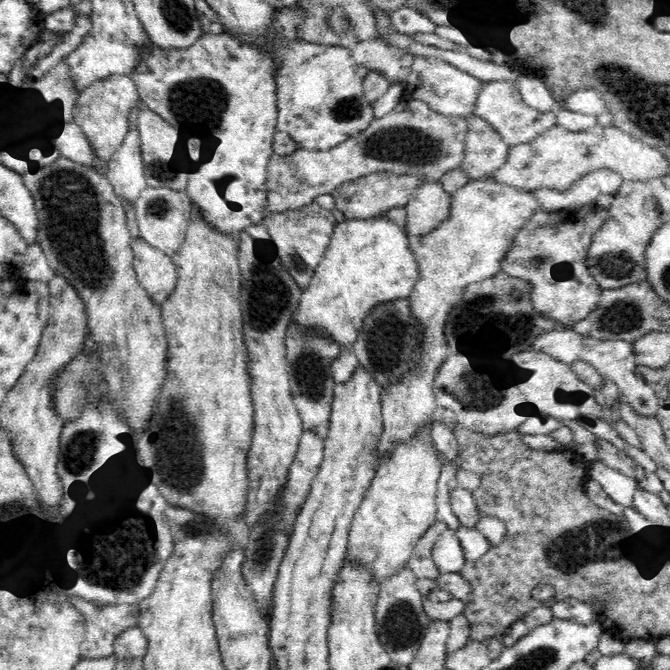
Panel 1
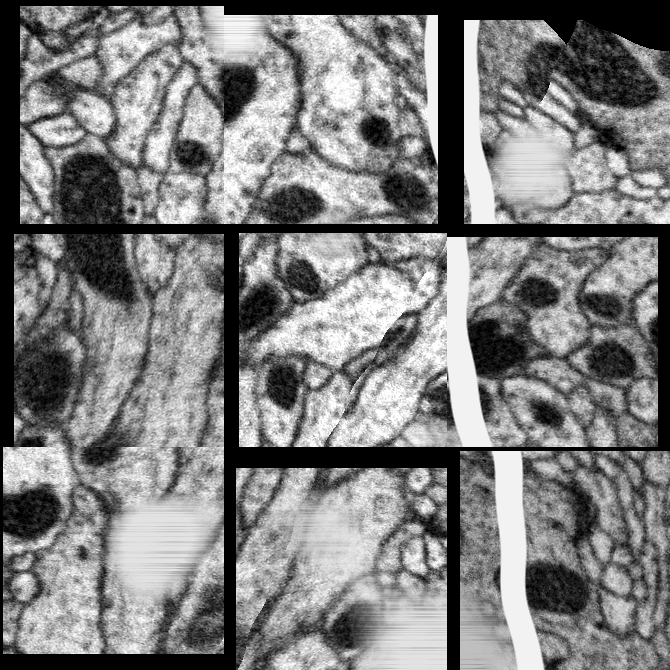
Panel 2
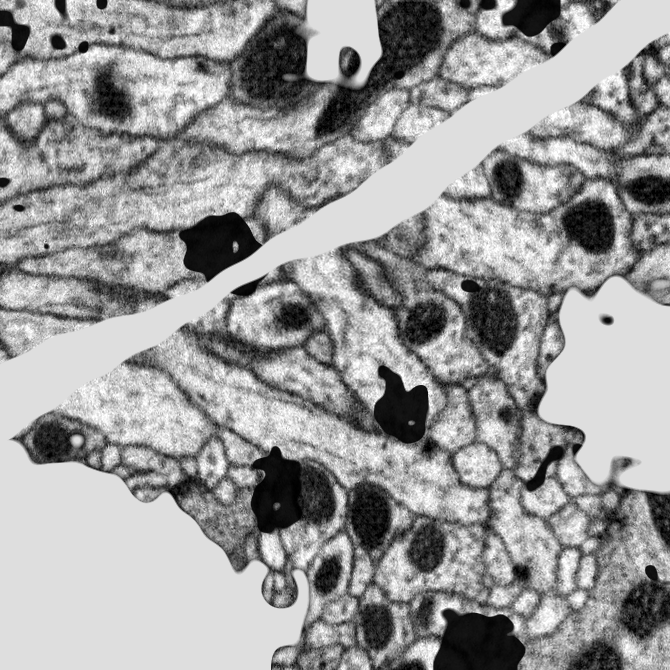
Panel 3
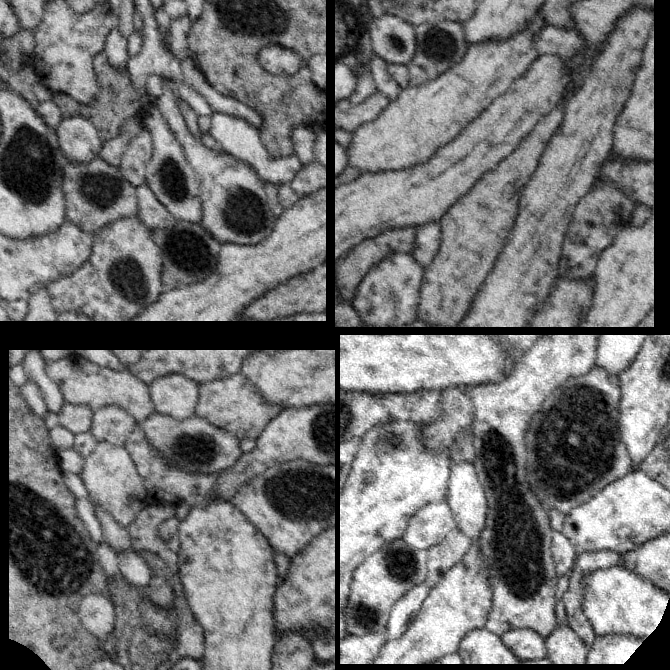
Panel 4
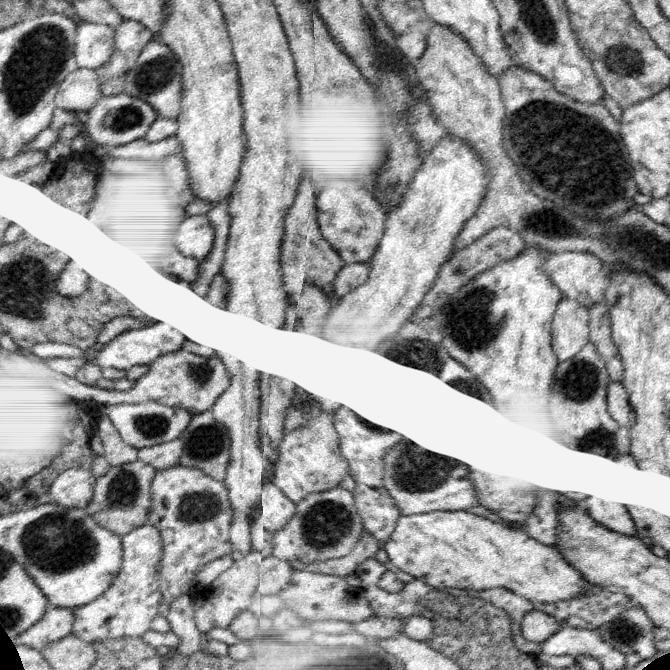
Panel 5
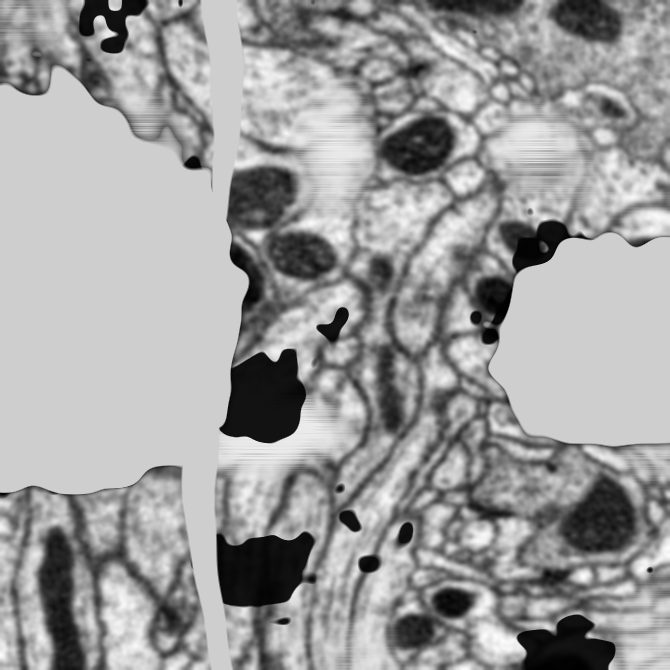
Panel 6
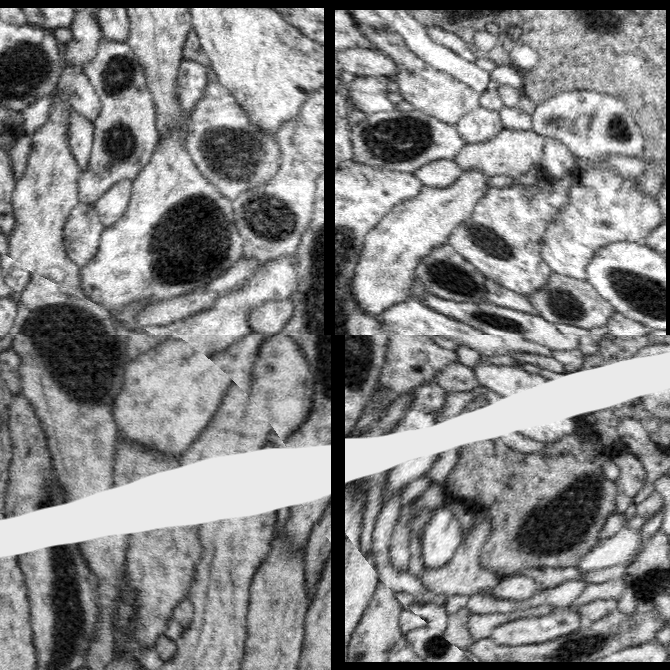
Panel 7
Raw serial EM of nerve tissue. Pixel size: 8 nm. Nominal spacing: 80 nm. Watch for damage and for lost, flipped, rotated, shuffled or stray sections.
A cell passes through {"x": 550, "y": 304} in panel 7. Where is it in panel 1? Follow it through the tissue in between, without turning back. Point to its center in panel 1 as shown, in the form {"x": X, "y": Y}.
{"x": 629, "y": 312}

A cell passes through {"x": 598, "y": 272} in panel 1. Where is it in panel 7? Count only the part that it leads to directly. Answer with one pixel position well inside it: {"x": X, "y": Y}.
{"x": 604, "y": 209}

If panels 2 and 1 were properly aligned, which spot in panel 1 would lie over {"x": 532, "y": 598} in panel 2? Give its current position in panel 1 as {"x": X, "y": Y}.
{"x": 567, "y": 563}

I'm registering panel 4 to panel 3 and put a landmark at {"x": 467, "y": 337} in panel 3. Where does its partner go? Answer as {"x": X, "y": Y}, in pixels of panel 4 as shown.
{"x": 297, "y": 461}

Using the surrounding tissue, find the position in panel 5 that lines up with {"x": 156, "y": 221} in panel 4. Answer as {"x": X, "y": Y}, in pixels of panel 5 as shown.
{"x": 166, "y": 456}

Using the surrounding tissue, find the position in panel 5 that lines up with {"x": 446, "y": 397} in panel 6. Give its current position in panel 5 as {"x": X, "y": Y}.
{"x": 243, "y": 296}

